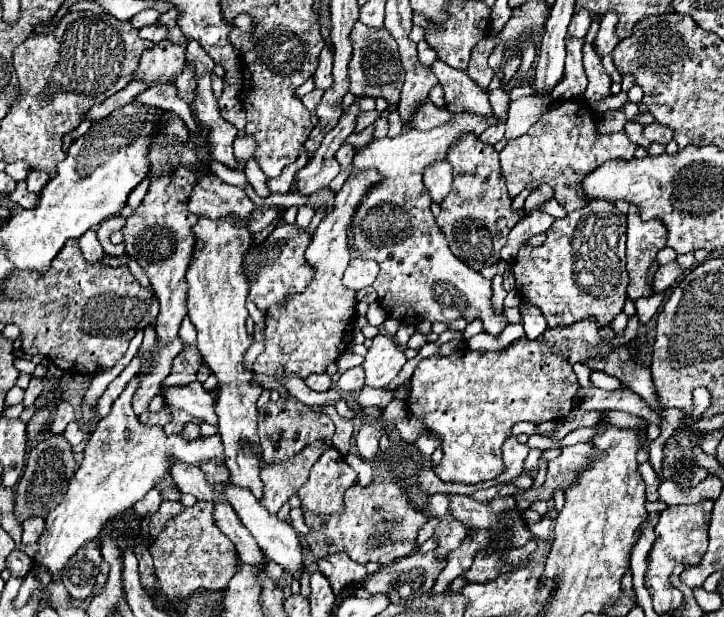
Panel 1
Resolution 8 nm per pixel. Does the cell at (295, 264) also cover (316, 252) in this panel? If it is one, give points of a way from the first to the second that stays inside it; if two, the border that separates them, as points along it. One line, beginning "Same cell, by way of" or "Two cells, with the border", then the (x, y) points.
Two cells, with the border (265, 313), (273, 305), (285, 305), (290, 296), (303, 293), (309, 286), (314, 275), (314, 269), (307, 265), (304, 254), (309, 246), (311, 235)

